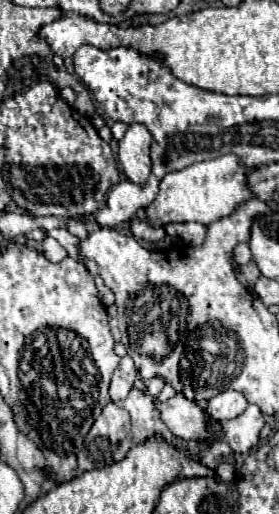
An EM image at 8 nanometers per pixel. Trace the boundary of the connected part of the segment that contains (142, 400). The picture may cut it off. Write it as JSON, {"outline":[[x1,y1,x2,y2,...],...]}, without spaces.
{"outline":[[133,387,127,395,127,399,123,401,123,407,129,411,131,415,131,425,133,425,133,441,145,441,151,435,163,435,165,441,171,443,173,435,171,431,165,427,165,423,159,417,159,409,153,403,153,397,149,393,145,393,143,389]]}

